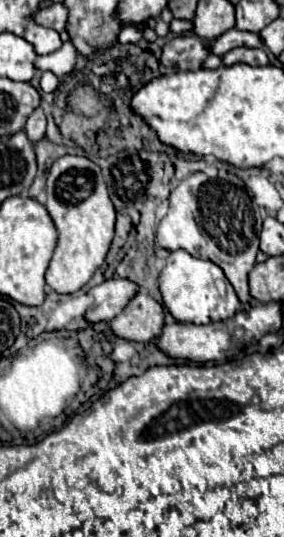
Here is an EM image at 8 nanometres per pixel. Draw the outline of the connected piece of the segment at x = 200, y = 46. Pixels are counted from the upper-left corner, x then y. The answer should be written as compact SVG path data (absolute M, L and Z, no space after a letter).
M175 36L163 46L161 64L179 70L199 70L209 56L209 42L199 36Z

